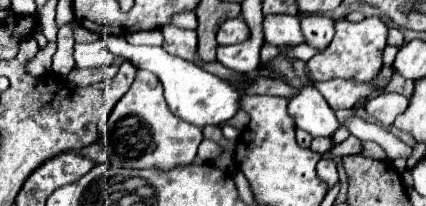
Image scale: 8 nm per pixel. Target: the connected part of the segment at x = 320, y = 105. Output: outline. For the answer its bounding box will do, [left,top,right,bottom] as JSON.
[288,86,340,138]

